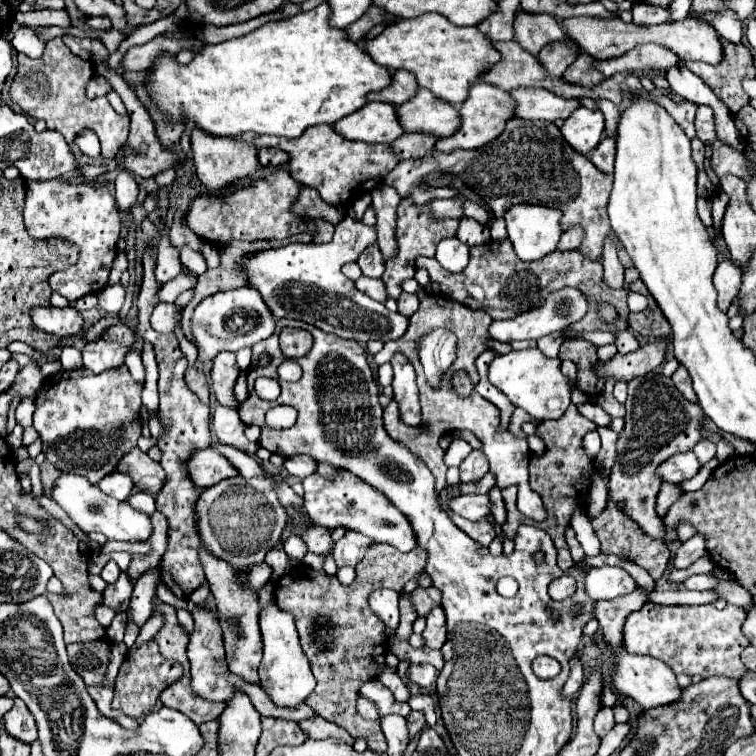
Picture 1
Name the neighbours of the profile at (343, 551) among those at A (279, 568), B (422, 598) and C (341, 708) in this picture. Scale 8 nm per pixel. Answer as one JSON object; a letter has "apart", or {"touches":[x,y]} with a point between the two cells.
{"A":"apart","B":"apart","C":{"touches":[365,553]}}

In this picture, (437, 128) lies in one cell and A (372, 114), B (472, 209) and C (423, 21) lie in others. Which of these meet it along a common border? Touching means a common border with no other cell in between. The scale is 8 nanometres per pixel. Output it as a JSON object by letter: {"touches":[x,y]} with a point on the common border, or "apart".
{"A":{"touches":[398,120]},"B":"apart","C":{"touches":[438,97]}}

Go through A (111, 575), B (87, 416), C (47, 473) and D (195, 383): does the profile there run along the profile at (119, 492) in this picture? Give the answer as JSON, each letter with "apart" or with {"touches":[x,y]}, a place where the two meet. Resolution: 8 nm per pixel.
{"A":"apart","B":{"touches":[106,475]},"C":"apart","D":"apart"}

